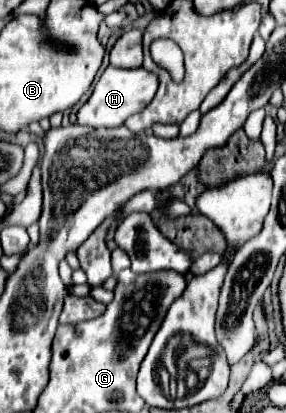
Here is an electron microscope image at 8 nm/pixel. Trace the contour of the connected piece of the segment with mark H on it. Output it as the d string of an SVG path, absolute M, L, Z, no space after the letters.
M107 67L103 75L99 77L91 97L83 103L79 109L79 125L87 127L119 127L123 121L147 107L151 99L155 97L157 91L157 75L145 71L143 67L139 69L117 69L117 67Z

